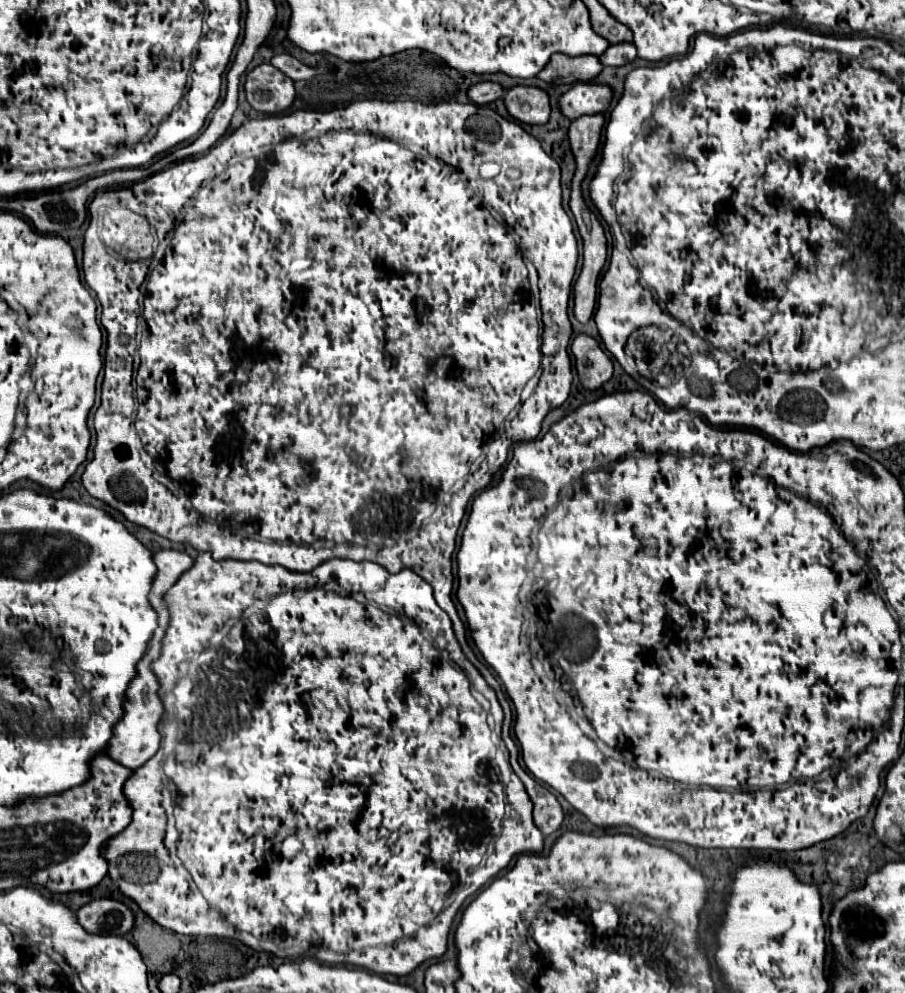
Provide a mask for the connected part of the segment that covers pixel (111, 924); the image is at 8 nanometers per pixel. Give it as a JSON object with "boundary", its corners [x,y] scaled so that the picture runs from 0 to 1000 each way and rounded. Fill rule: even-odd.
{"boundary":[[[106,904],[106,908],[93,910],[84,918],[84,924],[95,939],[110,943],[137,943],[148,931],[144,914],[122,904]]]}

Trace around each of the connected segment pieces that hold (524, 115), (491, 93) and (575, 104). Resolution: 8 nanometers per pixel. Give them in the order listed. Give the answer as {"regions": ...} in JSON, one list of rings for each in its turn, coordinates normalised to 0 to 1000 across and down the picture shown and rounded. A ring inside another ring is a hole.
{"regions":[[[[566,87],[557,97],[559,111],[566,119],[581,125],[603,125],[608,117],[606,95],[590,87]]],[[[528,83],[528,85],[524,85],[522,89],[517,89],[515,95],[517,95],[519,103],[524,101],[524,105],[533,107],[533,105],[541,105],[541,103],[555,99],[557,91],[555,91],[555,87],[548,85],[548,83]]],[[[634,85],[630,91],[619,95],[617,99],[617,109],[619,113],[636,121],[641,117],[654,117],[670,113],[676,103],[676,91],[667,85]]]]}

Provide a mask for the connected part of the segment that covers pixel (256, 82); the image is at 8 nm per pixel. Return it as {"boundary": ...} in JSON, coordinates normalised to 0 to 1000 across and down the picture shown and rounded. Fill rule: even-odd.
{"boundary":[[[287,64],[272,75],[272,99],[285,113],[309,115],[320,109],[327,99],[325,83],[301,64]]]}

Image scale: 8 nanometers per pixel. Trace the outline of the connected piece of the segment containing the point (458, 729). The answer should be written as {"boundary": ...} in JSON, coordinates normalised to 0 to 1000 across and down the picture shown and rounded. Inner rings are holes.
{"boundary":[[[225,556],[225,558],[219,558],[219,562],[214,564],[214,570],[206,574],[206,578],[201,578],[201,582],[197,582],[197,586],[183,596],[183,610],[188,614],[188,630],[179,642],[177,663],[166,669],[175,687],[192,687],[192,681],[197,681],[199,661],[223,657],[232,640],[236,638],[236,634],[245,632],[252,622],[267,618],[274,610],[278,610],[278,614],[276,616],[272,614],[272,618],[263,622],[267,636],[263,634],[252,636],[252,640],[239,653],[236,663],[232,667],[223,667],[223,671],[221,669],[217,671],[212,679],[212,689],[214,689],[212,699],[217,703],[217,709],[208,721],[200,720],[204,721],[206,725],[201,727],[194,725],[199,729],[199,734],[196,738],[193,758],[182,764],[182,767],[165,765],[146,777],[137,790],[137,800],[139,804],[144,804],[144,814],[148,816],[146,828],[139,836],[135,836],[135,840],[128,840],[126,844],[122,844],[122,848],[117,848],[117,852],[113,852],[113,862],[119,868],[119,880],[126,886],[126,890],[133,894],[137,902],[148,906],[155,912],[155,916],[164,920],[179,935],[186,935],[197,941],[210,941],[210,943],[223,941],[223,943],[238,945],[241,943],[261,945],[283,958],[296,959],[318,967],[340,963],[360,971],[373,971],[373,969],[391,971],[391,973],[411,977],[415,981],[449,983],[466,969],[486,965],[493,959],[493,947],[495,947],[495,937],[499,933],[499,926],[519,900],[524,900],[533,890],[537,890],[552,876],[557,876],[568,862],[579,858],[592,858],[592,860],[599,858],[601,840],[590,830],[589,809],[576,785],[570,780],[566,780],[558,796],[557,794],[552,796],[555,800],[548,798],[548,790],[552,790],[552,783],[550,783],[550,771],[546,769],[546,761],[548,761],[548,754],[556,753],[555,731],[552,733],[548,731],[548,723],[541,718],[541,707],[535,703],[533,697],[526,695],[526,691],[517,683],[517,681],[530,681],[530,677],[513,661],[502,640],[495,618],[486,614],[484,608],[480,606],[477,590],[471,588],[466,582],[462,582],[457,574],[446,572],[440,578],[431,578],[427,572],[411,566],[362,564],[356,570],[347,572],[347,576],[334,578],[334,576],[320,576],[312,570],[294,570],[290,566],[236,564],[230,556]],[[276,580],[294,580],[294,592],[296,594],[305,592],[305,599],[295,599],[276,606]],[[356,590],[367,590],[373,596],[359,595]],[[391,596],[400,596],[407,604],[415,606],[418,610],[393,606],[389,600],[385,600]],[[420,610],[429,610],[433,616],[422,614]],[[179,671],[192,671],[192,679],[188,679],[188,675],[179,675]],[[183,794],[188,796],[192,809],[193,834],[197,839],[194,862],[200,867],[198,872],[190,870],[191,867],[188,866],[186,856],[181,852],[181,840],[185,838],[183,820],[177,808],[179,808],[179,797]],[[555,812],[560,816],[558,823],[557,816],[548,816]]]}

